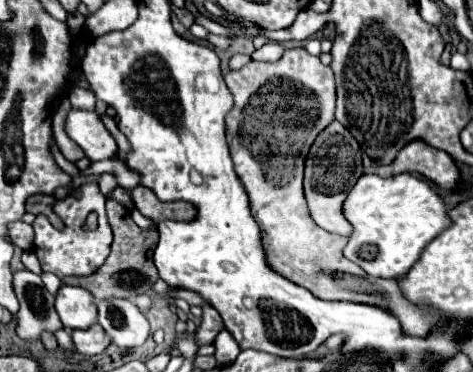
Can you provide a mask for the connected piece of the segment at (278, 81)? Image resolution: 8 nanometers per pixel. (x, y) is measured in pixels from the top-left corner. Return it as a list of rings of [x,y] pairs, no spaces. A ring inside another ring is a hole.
[[[297,47],[297,49],[287,49],[283,53],[283,61],[275,61],[275,63],[251,61],[239,71],[229,71],[225,75],[225,83],[229,85],[235,97],[233,111],[225,119],[227,121],[227,143],[231,149],[235,171],[239,179],[243,181],[245,191],[249,195],[253,215],[257,223],[261,223],[265,253],[273,269],[277,269],[277,273],[285,275],[287,279],[303,285],[319,299],[387,305],[387,309],[393,309],[393,313],[401,317],[401,325],[405,325],[409,333],[429,333],[429,319],[425,317],[425,313],[421,313],[421,309],[413,309],[413,305],[409,305],[409,301],[405,301],[405,297],[397,293],[395,279],[369,277],[359,265],[345,259],[343,247],[347,245],[347,237],[333,235],[321,229],[309,215],[307,199],[303,193],[303,165],[305,165],[305,157],[315,137],[335,119],[335,77],[333,77],[331,67],[323,65],[319,57],[309,55],[303,47]],[[249,149],[265,149],[265,175],[263,175],[261,163],[253,159]],[[355,277],[361,277],[369,287],[363,291],[357,291]]]

